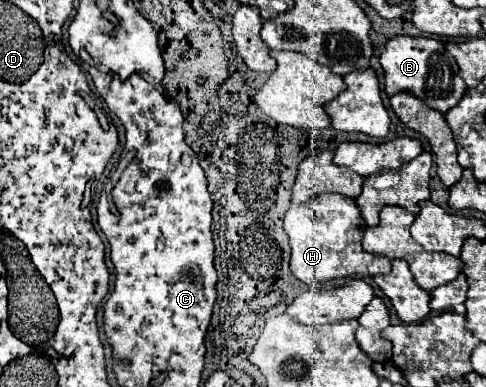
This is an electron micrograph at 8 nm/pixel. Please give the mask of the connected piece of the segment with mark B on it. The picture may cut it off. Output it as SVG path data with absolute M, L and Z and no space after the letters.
M395 36L385 44L385 50L379 56L381 68L385 72L385 92L387 96L407 92L415 98L421 98L425 106L447 114L457 102L461 102L467 86L459 78L457 62L451 54L445 52L443 44L433 38L411 38L411 36Z

